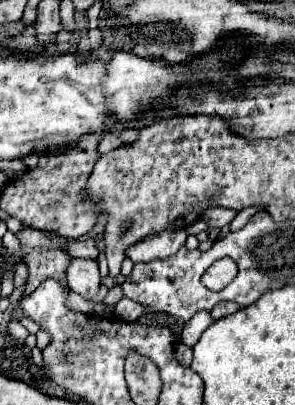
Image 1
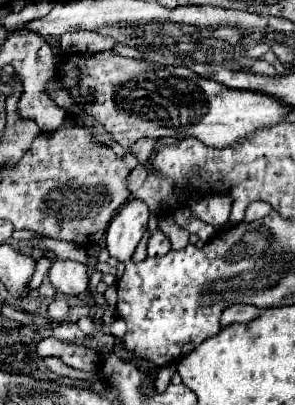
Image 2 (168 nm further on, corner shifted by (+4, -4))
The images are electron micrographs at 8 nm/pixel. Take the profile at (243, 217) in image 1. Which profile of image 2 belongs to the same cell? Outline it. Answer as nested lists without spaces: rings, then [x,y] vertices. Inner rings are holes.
[[[253,201],[249,207],[247,207],[247,211],[245,211],[245,219],[243,219],[243,223],[251,223],[251,221],[255,221],[255,219],[263,219],[263,217],[267,217],[269,213],[271,213],[271,205],[269,203],[265,203],[265,201]]]

